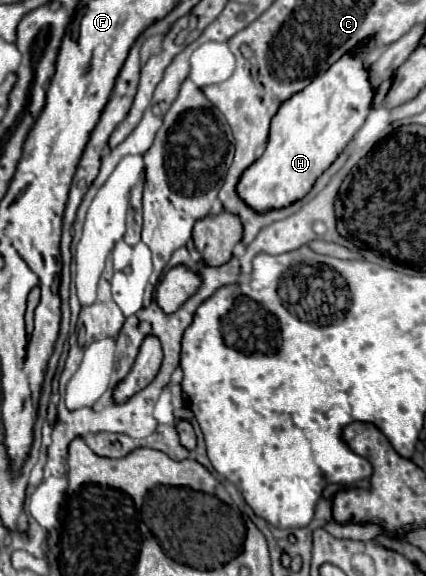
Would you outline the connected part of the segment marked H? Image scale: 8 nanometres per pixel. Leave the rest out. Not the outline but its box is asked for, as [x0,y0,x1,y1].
[237,55,373,211]

